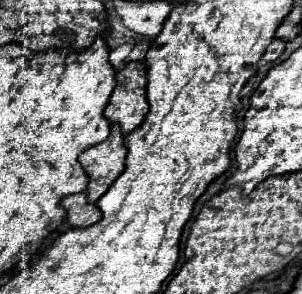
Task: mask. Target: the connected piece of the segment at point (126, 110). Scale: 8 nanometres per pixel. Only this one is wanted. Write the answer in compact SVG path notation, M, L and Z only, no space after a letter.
M126 62L116 74L116 88L104 116L110 122L120 124L124 134L130 134L142 124L146 114L146 66L144 62Z

